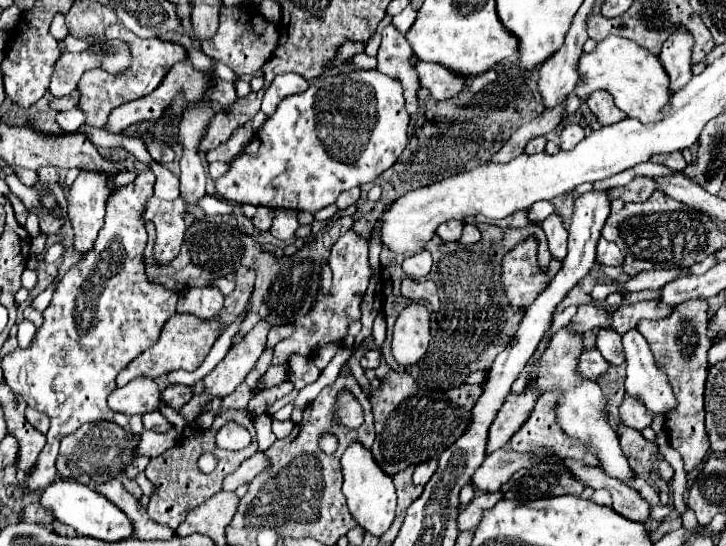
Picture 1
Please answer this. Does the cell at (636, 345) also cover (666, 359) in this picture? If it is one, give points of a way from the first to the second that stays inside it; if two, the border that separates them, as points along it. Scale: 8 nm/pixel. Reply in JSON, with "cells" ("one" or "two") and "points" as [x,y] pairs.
{"cells":"two","points":[[636,329],[648,341],[654,353],[656,364],[668,375],[677,400],[677,408],[666,422]]}

